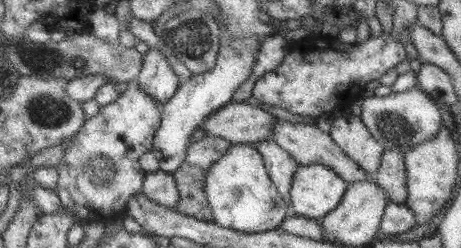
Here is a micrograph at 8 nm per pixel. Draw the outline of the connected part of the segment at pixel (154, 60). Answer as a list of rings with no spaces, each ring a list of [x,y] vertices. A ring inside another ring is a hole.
[[[150,47],[143,55],[142,67],[135,82],[161,104],[175,95],[180,85],[167,57],[155,47]]]

